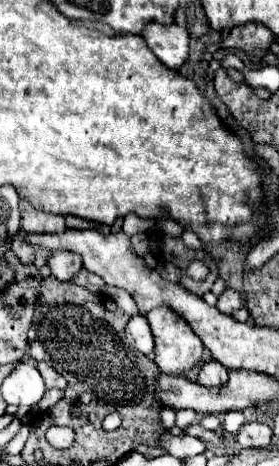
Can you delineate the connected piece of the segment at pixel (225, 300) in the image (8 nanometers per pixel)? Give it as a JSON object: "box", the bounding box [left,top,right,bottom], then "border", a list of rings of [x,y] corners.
{"box":[216,289,242,315],"border":[[[226,289],[220,297],[218,297],[218,303],[216,303],[216,309],[224,315],[232,315],[236,309],[242,307],[242,301],[240,301],[240,295],[232,289]]]}

